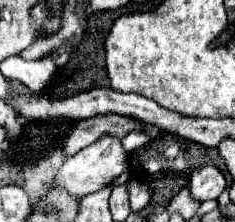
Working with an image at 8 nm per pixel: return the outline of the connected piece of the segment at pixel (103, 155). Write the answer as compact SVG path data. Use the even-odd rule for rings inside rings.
M100 136L94 144L86 146L78 154L67 157L58 172L58 186L66 188L72 196L86 196L90 192L96 192L104 188L106 184L114 182L122 172L128 170L128 154L124 152L120 140L114 140L114 136Z

